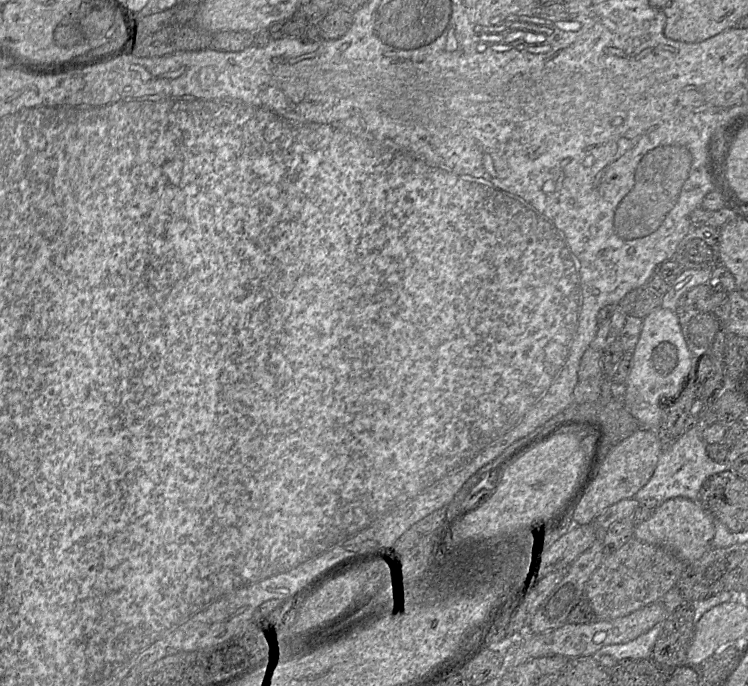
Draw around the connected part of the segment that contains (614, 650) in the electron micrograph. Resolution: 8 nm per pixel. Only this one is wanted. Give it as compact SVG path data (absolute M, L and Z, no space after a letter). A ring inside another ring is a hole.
M665 620L660 621L649 631L630 642L606 645L597 652L611 655L615 660L652 658L654 645L664 626Z

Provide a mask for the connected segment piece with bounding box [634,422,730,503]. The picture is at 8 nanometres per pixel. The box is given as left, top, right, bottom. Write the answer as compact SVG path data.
M698 422L676 442L663 447L652 477L634 496L638 502L656 499L659 503L664 503L675 497L699 501L700 490L705 480L713 474L730 470L730 461L717 462L709 457L707 443L703 439L705 428L705 423Z

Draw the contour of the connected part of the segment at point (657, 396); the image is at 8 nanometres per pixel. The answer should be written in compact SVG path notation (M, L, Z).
M658 307L643 318L639 340L632 352L632 365L625 381L624 404L639 422L639 429L657 430L662 419L662 402L668 406L670 397L681 386L693 363L679 319L675 311Z

